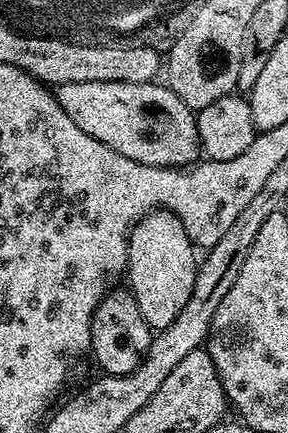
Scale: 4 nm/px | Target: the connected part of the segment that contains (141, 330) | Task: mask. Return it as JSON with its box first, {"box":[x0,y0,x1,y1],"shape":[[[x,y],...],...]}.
{"box":[90,290,154,375],"shape":[[[109,290],[100,304],[96,307],[96,312],[92,318],[92,346],[90,348],[91,358],[96,358],[96,363],[101,367],[104,375],[129,375],[138,369],[143,361],[145,353],[150,349],[154,329],[142,317],[142,309],[138,309],[138,301],[132,295],[131,290],[124,291]]]}

